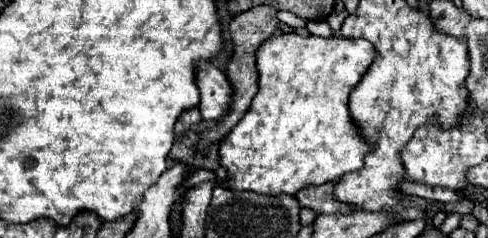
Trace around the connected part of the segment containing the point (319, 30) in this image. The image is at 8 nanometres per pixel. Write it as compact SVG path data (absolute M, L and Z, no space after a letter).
M308 21L306 28L310 30L311 35L330 37L334 36L334 32L330 30L330 26L326 21Z

